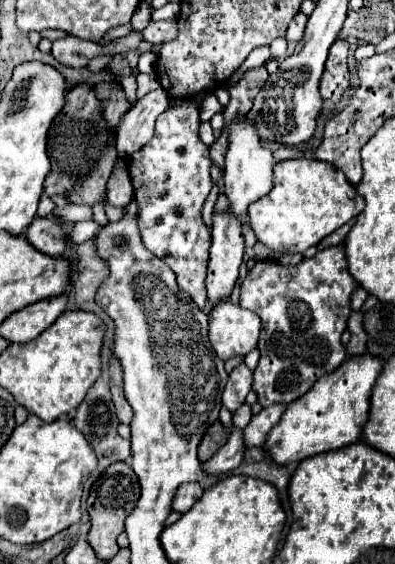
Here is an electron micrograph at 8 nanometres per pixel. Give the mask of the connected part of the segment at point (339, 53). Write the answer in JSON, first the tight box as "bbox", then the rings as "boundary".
{"bbox":[319,39,349,115],"boundary":[[[337,39],[329,49],[329,57],[327,57],[325,71],[323,71],[321,85],[319,85],[325,115],[333,113],[335,105],[343,97],[343,93],[349,91],[347,51],[349,51],[349,43],[343,41],[343,39]]]}

